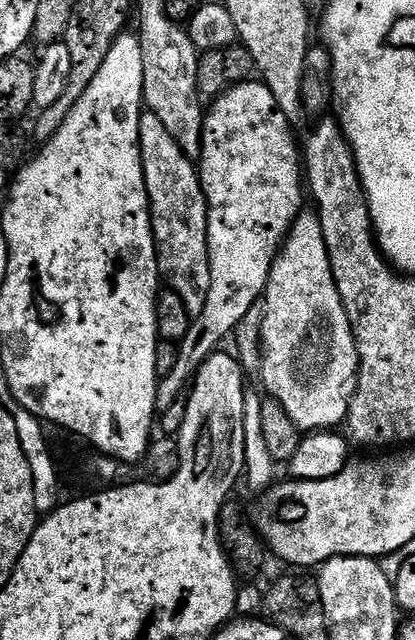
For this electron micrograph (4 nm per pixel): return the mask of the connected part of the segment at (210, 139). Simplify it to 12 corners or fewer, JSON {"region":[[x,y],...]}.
{"region":[[262,81],[217,96],[197,170],[205,309],[158,380],[188,390],[267,289],[305,203],[301,147]]}

